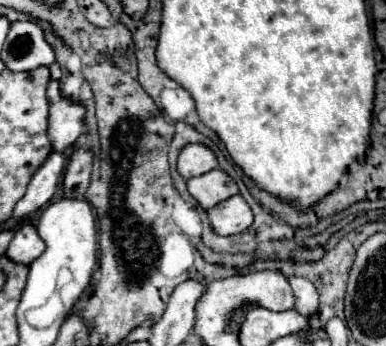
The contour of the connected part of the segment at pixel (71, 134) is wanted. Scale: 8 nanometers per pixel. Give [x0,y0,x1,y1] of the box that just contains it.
[47,81,85,151]

